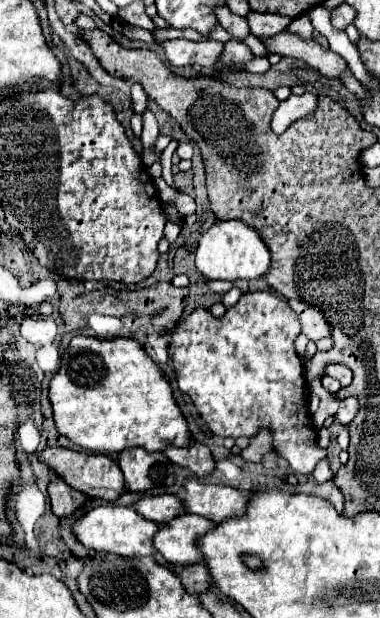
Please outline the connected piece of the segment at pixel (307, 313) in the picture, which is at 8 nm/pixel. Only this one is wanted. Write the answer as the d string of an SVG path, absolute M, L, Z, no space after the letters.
M290 301L290 307L296 311L298 319L300 319L300 325L302 325L302 333L312 339L312 341L318 341L322 337L330 337L330 331L328 331L328 323L326 319L320 315L320 311L316 311L314 307L308 307L306 303L296 303L296 301Z

